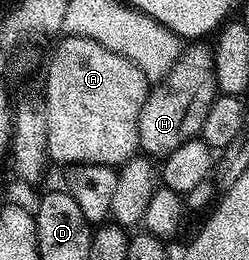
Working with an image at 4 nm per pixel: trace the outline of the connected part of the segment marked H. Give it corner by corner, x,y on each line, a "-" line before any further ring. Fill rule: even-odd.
196,41
185,46
180,52
178,61
149,90
146,101
142,105
142,113
138,117
139,150
148,157
163,157
174,153
178,145
197,138
202,129
202,121
206,121
206,113
210,113
210,105
218,94
216,85
215,57
211,46
203,47
203,42

